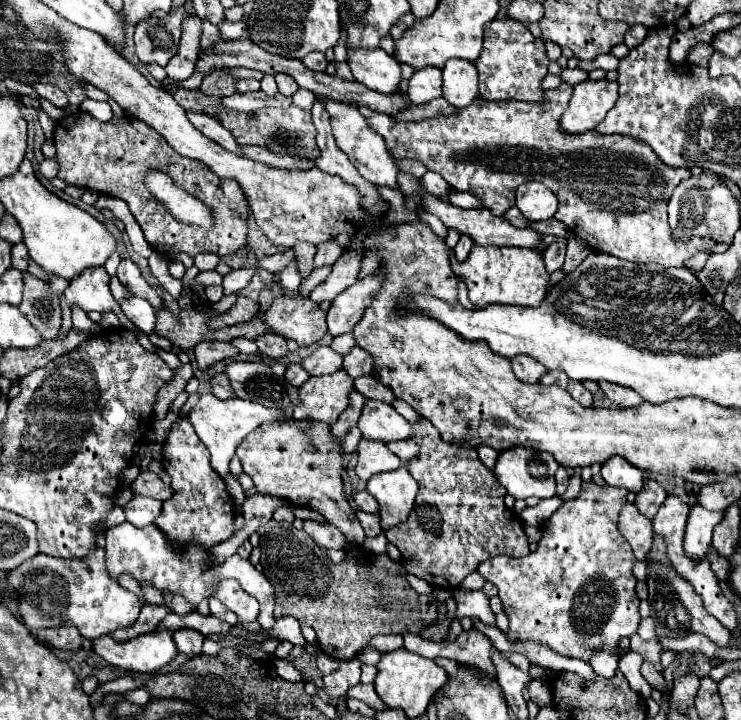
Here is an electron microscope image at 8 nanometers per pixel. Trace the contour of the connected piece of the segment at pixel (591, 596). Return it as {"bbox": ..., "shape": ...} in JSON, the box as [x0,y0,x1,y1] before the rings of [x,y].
{"bbox":[479,481,641,661],"shape":[[[593,481],[581,485],[581,493],[565,501],[563,507],[541,525],[541,539],[537,551],[529,553],[527,557],[509,557],[499,555],[491,561],[479,565],[479,573],[485,581],[491,581],[499,589],[499,597],[503,603],[503,611],[509,617],[509,633],[511,641],[517,639],[533,639],[539,643],[547,643],[553,651],[589,661],[595,651],[611,649],[619,651],[619,639],[631,637],[637,631],[641,621],[639,617],[639,599],[635,595],[635,575],[631,573],[635,565],[635,555],[631,547],[619,537],[617,531],[617,517],[619,509],[627,503],[627,489],[611,487],[611,485],[597,485]]]}

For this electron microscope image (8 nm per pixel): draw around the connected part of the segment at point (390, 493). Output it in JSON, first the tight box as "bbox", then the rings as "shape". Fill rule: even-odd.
{"bbox":[367,467,417,531],"shape":[[[399,467],[397,471],[371,477],[367,491],[377,499],[381,527],[387,531],[409,517],[417,495],[417,481],[405,467]]]}

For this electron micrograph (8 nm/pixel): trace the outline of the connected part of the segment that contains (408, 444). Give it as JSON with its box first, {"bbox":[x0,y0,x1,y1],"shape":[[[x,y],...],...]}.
{"bbox":[387,439,419,461],"shape":[[[411,439],[393,441],[393,443],[387,443],[387,447],[389,447],[401,461],[409,461],[409,459],[413,459],[413,457],[419,453],[419,447],[417,447],[415,441],[411,441]]]}

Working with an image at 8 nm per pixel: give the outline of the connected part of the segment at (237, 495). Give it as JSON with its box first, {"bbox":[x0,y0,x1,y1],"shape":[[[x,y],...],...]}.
{"bbox":[225,473,245,505],"shape":[[[229,473],[227,477],[225,477],[225,483],[227,483],[227,489],[229,489],[229,493],[231,493],[231,497],[235,499],[235,503],[237,505],[241,505],[243,501],[245,501],[245,493],[243,493],[243,489],[241,489],[241,485],[239,485],[239,481]]]}

